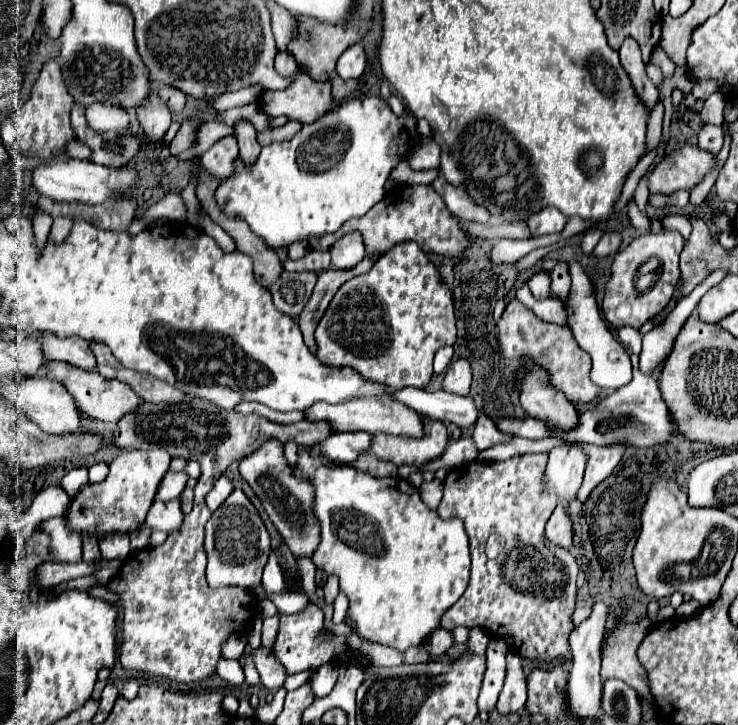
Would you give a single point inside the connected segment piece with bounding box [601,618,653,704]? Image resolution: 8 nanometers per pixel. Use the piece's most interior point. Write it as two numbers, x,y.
619,660

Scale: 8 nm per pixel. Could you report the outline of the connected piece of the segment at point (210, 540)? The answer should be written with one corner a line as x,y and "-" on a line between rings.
235,488
231,496
213,512
205,526
205,552
207,552
207,582
211,588
219,586
259,586
261,572
271,552
271,538
249,498
243,490

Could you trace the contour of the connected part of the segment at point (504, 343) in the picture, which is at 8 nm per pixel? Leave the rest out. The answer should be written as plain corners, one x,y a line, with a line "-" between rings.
511,300
505,308
501,320
499,320
499,344
503,348
505,360
507,360
507,374
517,374
521,366
523,356
531,356
541,368
551,372
551,384
561,390
571,402
591,402
599,394
599,386
595,386
589,378
591,370
591,358
585,350
579,348
579,344
573,338
573,332
569,326
557,326
543,322
519,300

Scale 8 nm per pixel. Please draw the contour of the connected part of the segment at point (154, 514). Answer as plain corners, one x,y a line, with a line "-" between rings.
155,500
151,506
151,512
145,518
147,526
151,526
153,530
165,530
165,532
177,530
181,522
183,522
183,512
179,508
179,500
171,500
171,502

